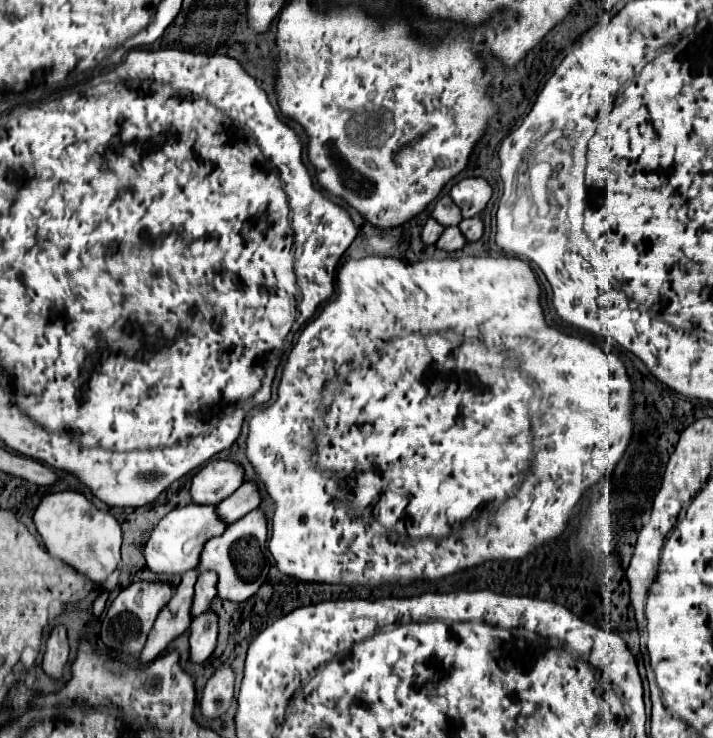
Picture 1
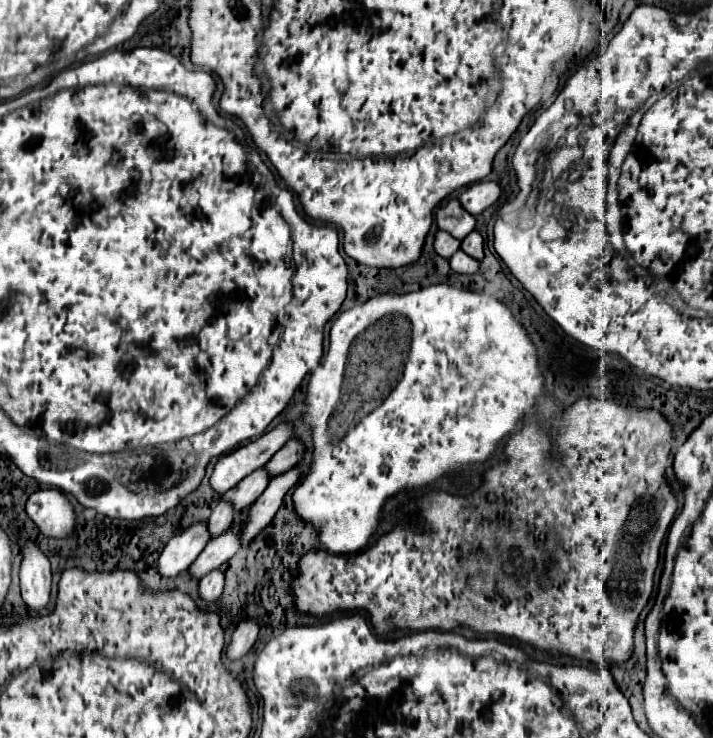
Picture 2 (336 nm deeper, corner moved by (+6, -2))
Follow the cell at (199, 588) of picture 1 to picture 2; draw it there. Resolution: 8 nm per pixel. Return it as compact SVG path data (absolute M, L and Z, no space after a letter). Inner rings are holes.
M218 503L208 519L208 529L210 529L212 539L224 535L232 527L232 523L234 523L232 507L228 507L228 503Z

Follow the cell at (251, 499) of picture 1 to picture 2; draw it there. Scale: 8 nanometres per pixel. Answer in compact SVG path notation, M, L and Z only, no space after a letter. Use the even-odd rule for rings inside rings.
M298 441L284 443L284 447L280 451L276 451L274 457L266 463L266 473L270 477L278 477L278 475L286 473L288 469L292 469L300 461L302 451L304 451L304 447Z

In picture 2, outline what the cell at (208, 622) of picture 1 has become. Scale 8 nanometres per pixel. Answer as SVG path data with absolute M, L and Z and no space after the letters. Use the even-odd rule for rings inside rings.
M220 569L208 573L202 581L200 581L200 599L206 603L216 603L222 597L222 587L224 587L224 575Z

